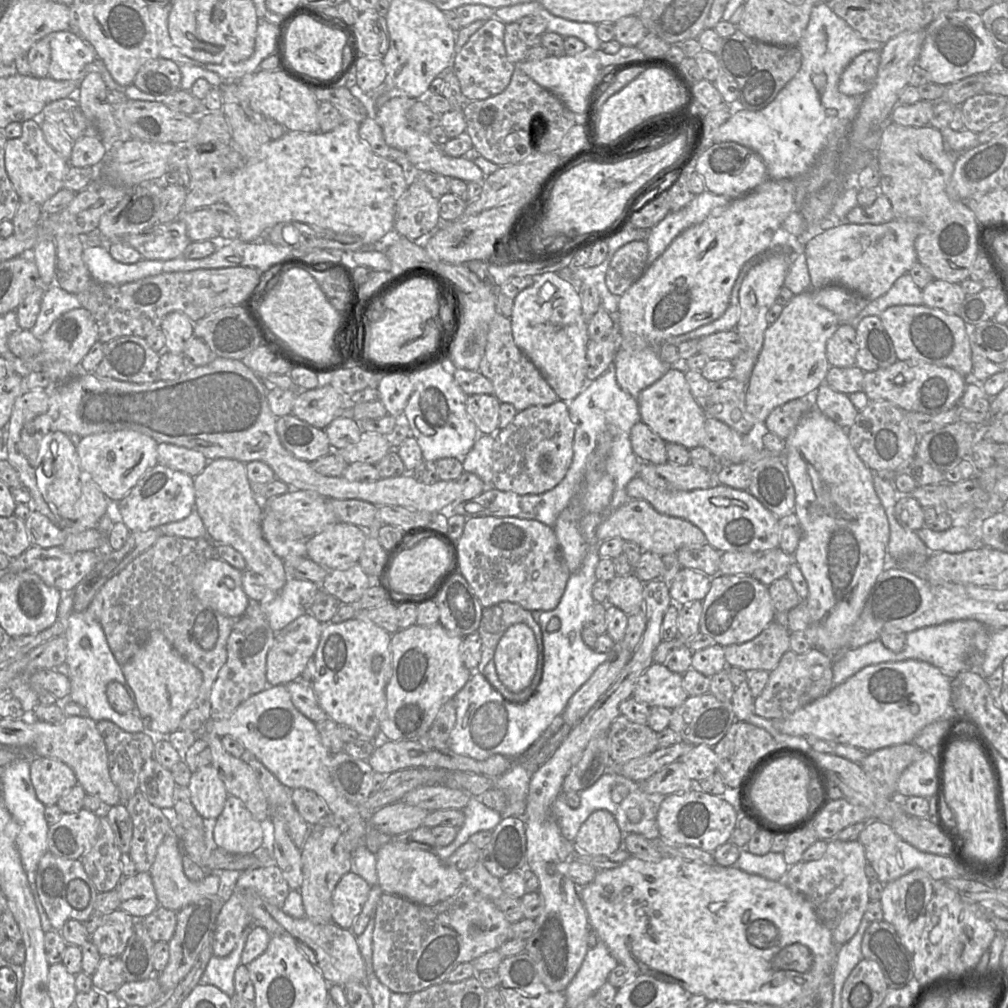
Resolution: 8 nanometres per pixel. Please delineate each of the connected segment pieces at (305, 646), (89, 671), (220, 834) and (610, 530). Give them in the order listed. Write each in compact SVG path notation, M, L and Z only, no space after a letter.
M306 613L275 633L266 660L266 679L272 686L285 685L298 679L317 650L324 624Z
M72 611L67 618L67 628L64 633L67 640L66 663L69 667L70 693L69 700L83 706L88 717L95 722L108 720L122 730L129 733L144 732L155 742L168 740L169 735L152 731L144 727L144 723L136 711L120 714L109 704L106 688L111 681L119 682L128 692L132 702L136 704L136 697L132 688L127 683L121 666L111 652L101 624L87 612Z
M228 795L224 809L215 821L208 822L212 828L213 842L233 854L251 854L262 846L263 829L244 803Z
M629 499L614 510L598 525L595 536L599 543L608 538L618 537L635 542L643 551L658 554L663 561L661 579L669 584L682 568L677 559L677 551L683 547L707 543L704 533L697 526L685 519L660 513L643 499Z

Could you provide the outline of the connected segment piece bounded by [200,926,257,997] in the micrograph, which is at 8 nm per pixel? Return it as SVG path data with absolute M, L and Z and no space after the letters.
M249 926L244 929L234 950L228 956L211 956L200 979L200 985L214 986L229 997L236 995L234 988L234 974L237 967L241 964L241 955L245 947L247 937L255 927L257 926Z

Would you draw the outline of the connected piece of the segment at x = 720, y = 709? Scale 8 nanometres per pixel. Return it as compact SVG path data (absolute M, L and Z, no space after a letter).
M706 693L697 696L689 696L680 706L672 709L669 728L678 733L682 740L692 745L715 746L728 732L736 721L731 701L721 701L713 694Z

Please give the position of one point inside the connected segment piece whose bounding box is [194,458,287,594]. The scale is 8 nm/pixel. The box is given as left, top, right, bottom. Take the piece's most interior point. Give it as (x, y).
(232, 515)

